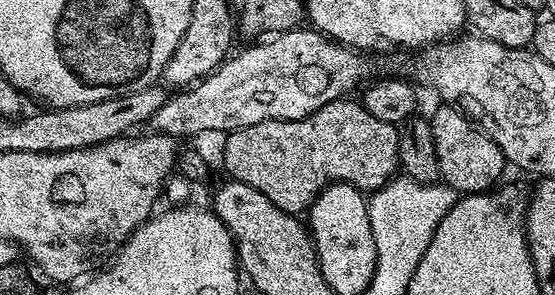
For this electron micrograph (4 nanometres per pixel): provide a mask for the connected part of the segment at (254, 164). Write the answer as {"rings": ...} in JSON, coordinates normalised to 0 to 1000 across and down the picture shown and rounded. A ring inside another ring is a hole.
{"rings":[[[620,329],[587,349],[557,397],[542,397],[528,410],[470,410],[463,424],[449,424],[441,437],[427,437],[407,461],[402,485],[402,553],[418,610],[440,620],[463,654],[477,654],[499,708],[519,715],[537,732],[539,715],[551,719],[560,688],[595,620],[627,620],[656,654],[683,647],[714,603],[719,559],[719,451],[721,434],[701,410],[685,410],[672,397],[652,346],[638,332]]]}

